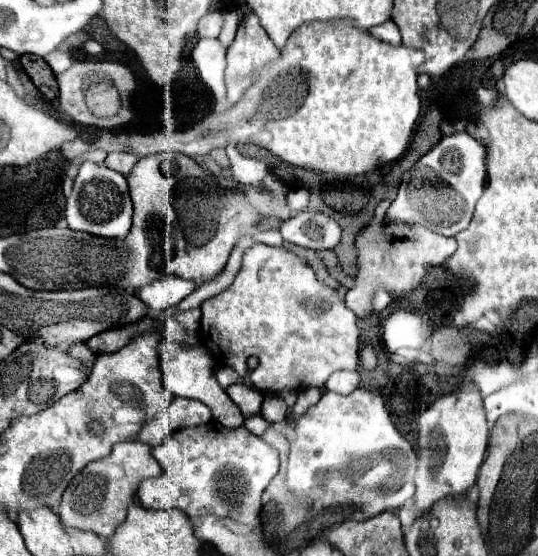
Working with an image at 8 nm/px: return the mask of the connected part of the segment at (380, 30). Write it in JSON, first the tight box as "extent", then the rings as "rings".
{"extent":[369,22,401,46],"rings":[[[385,22],[385,24],[381,24],[381,26],[375,26],[375,28],[371,28],[369,30],[375,38],[381,38],[383,42],[389,42],[389,44],[393,44],[393,46],[397,46],[399,42],[401,42],[401,34],[399,34],[399,28],[395,26],[395,22]]]}

